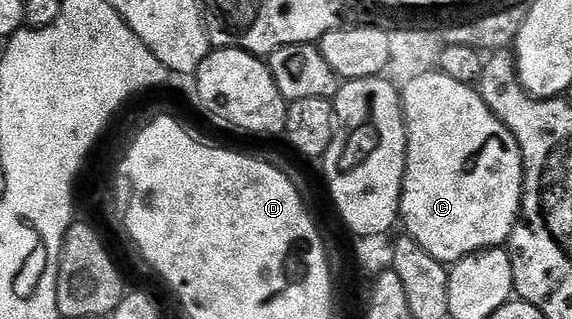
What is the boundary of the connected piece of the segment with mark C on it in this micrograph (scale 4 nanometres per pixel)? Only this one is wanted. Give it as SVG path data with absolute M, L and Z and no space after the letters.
M428 72L423 75L414 75L400 87L401 110L405 114L405 135L407 136L407 152L405 153L405 179L401 189L401 216L400 225L405 225L404 233L413 238L435 260L452 264L463 260L468 254L474 254L477 250L492 250L501 248L508 243L511 232L515 228L518 218L521 217L521 190L525 187L525 173L523 172L523 160L519 152L519 144L515 136L511 136L508 128L501 123L487 108L487 104L481 99L481 95L468 82L460 82L450 74L440 72Z

